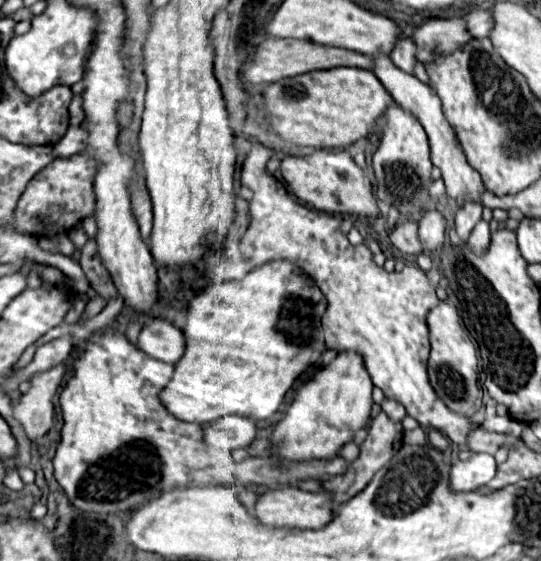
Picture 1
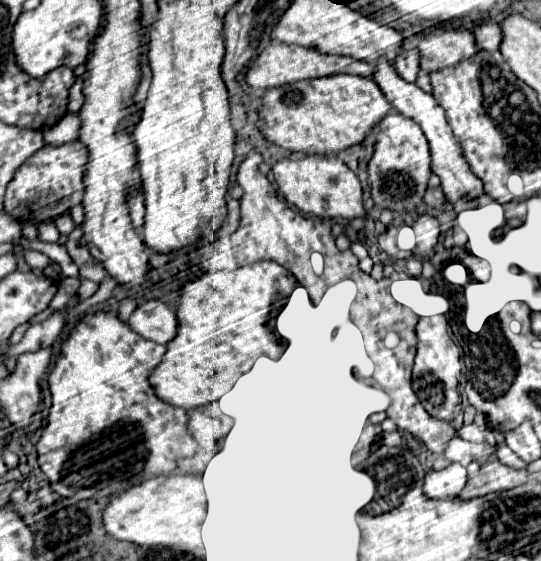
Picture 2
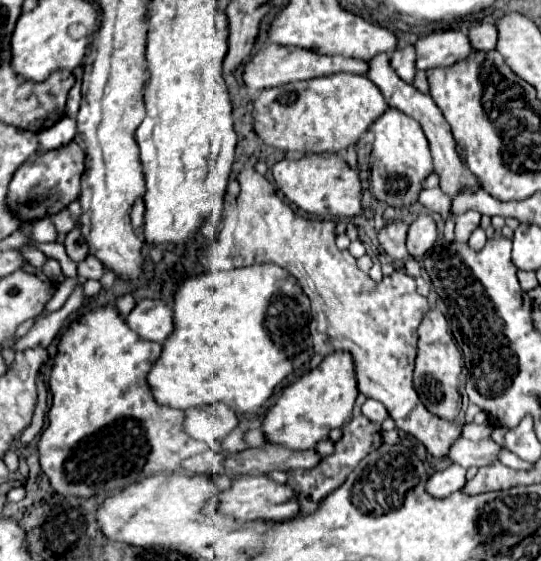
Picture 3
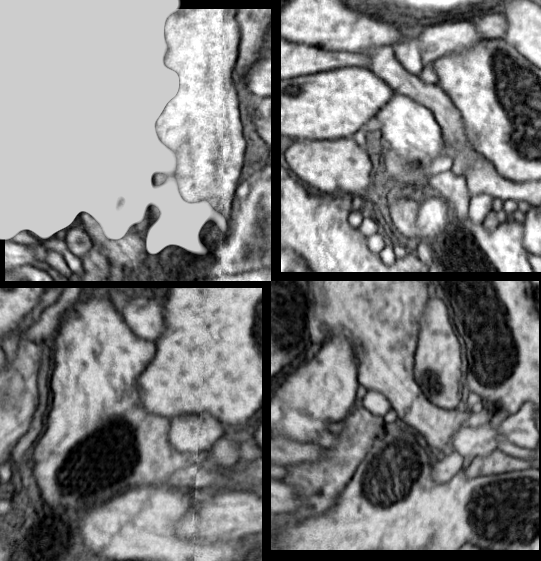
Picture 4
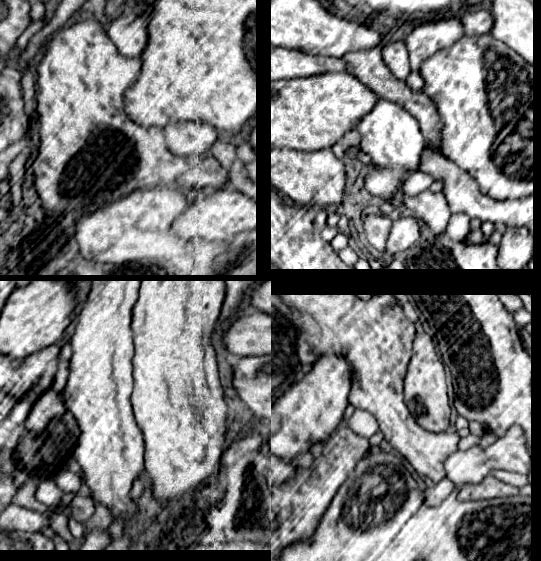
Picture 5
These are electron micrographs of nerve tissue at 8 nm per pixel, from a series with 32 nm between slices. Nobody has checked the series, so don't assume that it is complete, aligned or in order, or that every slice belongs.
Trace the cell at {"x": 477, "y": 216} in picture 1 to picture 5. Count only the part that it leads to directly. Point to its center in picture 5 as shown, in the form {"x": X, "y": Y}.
{"x": 460, "y": 225}

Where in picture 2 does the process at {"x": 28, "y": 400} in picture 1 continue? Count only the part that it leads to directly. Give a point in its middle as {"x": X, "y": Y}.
{"x": 19, "y": 394}

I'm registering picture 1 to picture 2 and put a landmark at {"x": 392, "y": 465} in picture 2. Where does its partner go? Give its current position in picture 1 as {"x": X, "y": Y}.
{"x": 417, "y": 462}

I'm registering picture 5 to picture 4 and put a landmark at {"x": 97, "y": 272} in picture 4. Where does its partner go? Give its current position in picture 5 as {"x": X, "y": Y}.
{"x": 97, "y": 538}

